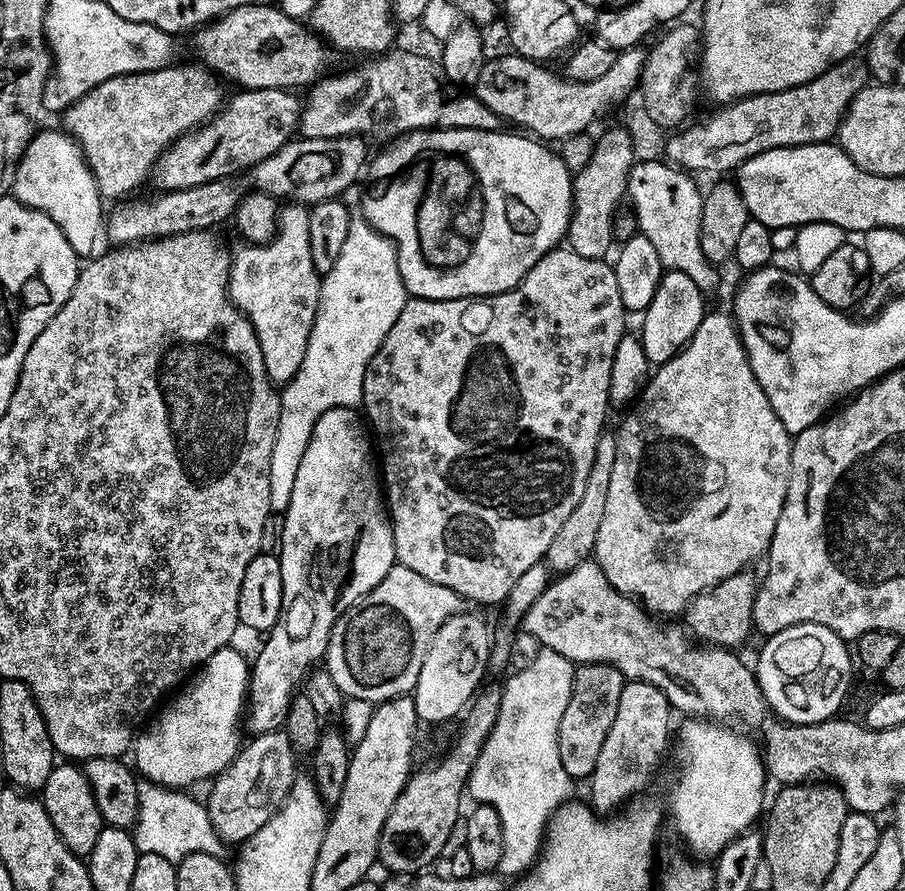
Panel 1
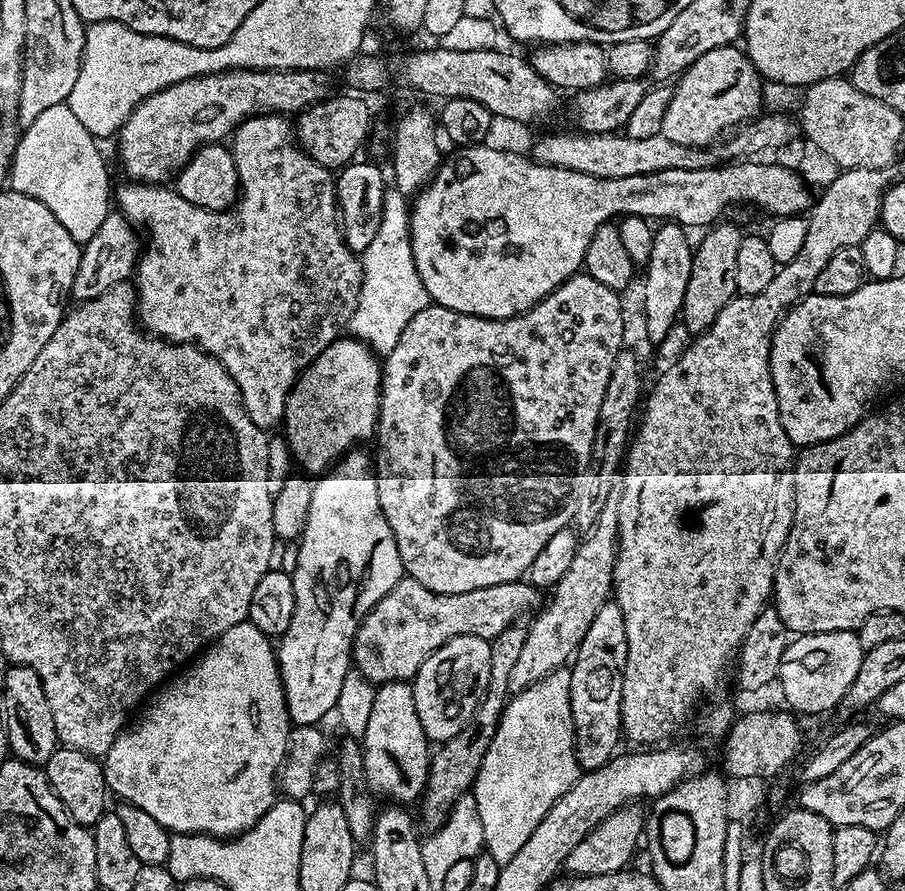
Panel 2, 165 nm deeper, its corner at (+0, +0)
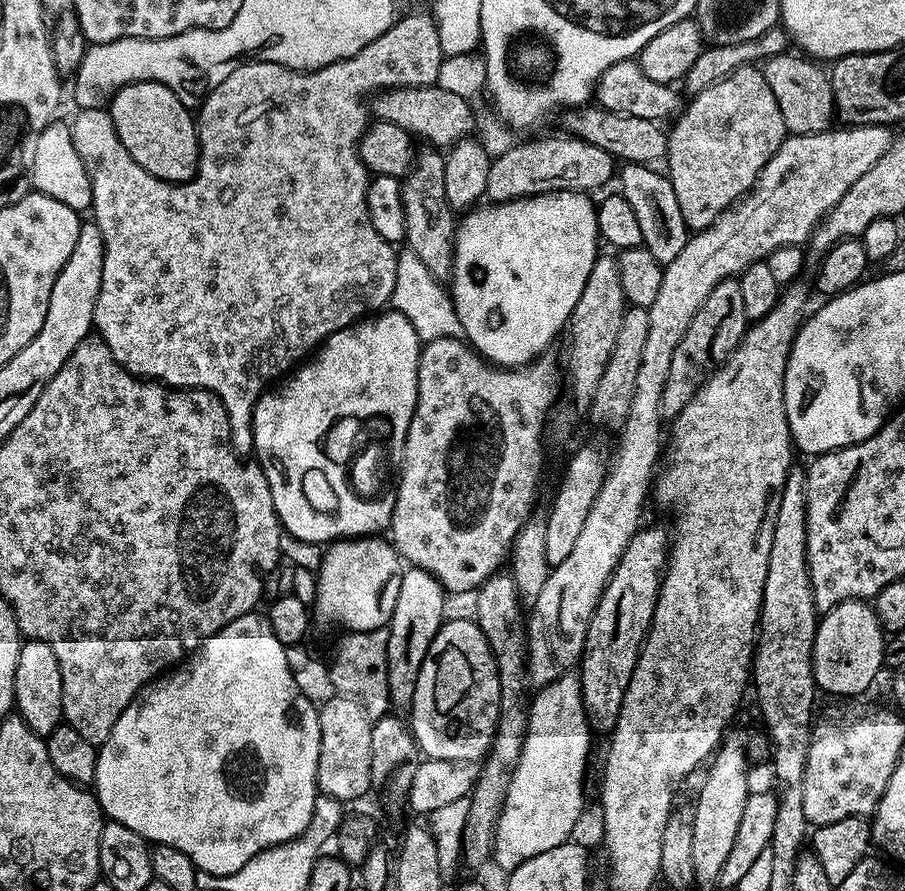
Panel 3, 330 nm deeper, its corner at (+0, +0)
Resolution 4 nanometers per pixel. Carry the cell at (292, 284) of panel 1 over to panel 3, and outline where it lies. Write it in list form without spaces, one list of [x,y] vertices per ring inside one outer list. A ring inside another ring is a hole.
[[[424,12],[403,16],[388,27],[386,34],[370,42],[370,46],[362,46],[358,54],[330,66],[315,68],[312,72],[283,68],[280,64],[265,60],[237,64],[230,78],[226,78],[226,82],[222,82],[205,96],[198,109],[195,121],[196,133],[200,139],[200,161],[195,176],[184,184],[159,180],[154,178],[154,174],[133,166],[126,146],[122,146],[118,138],[112,117],[103,107],[80,108],[77,116],[70,120],[74,150],[78,150],[78,158],[82,158],[82,166],[90,178],[90,216],[98,226],[104,243],[102,286],[98,290],[98,302],[94,306],[92,319],[95,335],[103,340],[112,357],[132,376],[167,384],[169,388],[211,392],[226,410],[232,435],[232,450],[241,458],[253,455],[252,410],[271,385],[268,383],[276,379],[279,381],[285,374],[291,373],[309,353],[319,348],[338,330],[365,319],[369,314],[379,313],[391,301],[398,252],[390,242],[381,238],[378,230],[374,230],[370,214],[366,210],[370,173],[360,160],[360,140],[370,123],[370,108],[369,105],[368,108],[364,105],[364,96],[371,92],[379,94],[390,88],[427,88],[435,85],[438,70],[445,58],[435,19]]]

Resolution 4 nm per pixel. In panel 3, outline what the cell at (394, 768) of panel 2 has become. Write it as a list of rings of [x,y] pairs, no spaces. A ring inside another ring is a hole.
[[[414,567],[405,571],[402,586],[398,586],[398,602],[394,602],[394,614],[387,627],[388,699],[393,709],[407,709],[412,703],[414,690],[418,690],[418,670],[422,670],[432,640],[446,620],[444,599],[444,587],[429,572]]]

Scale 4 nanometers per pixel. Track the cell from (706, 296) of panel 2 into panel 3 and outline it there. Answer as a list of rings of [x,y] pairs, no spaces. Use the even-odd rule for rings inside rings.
[[[733,278],[718,282],[710,294],[706,294],[706,302],[698,306],[698,314],[690,322],[686,334],[682,334],[682,342],[674,350],[674,358],[670,362],[670,374],[666,374],[666,388],[662,390],[661,417],[671,422],[676,415],[696,397],[696,392],[708,380],[708,377],[727,360],[735,350],[749,326],[746,318],[746,306],[742,306],[742,290],[739,279]]]

